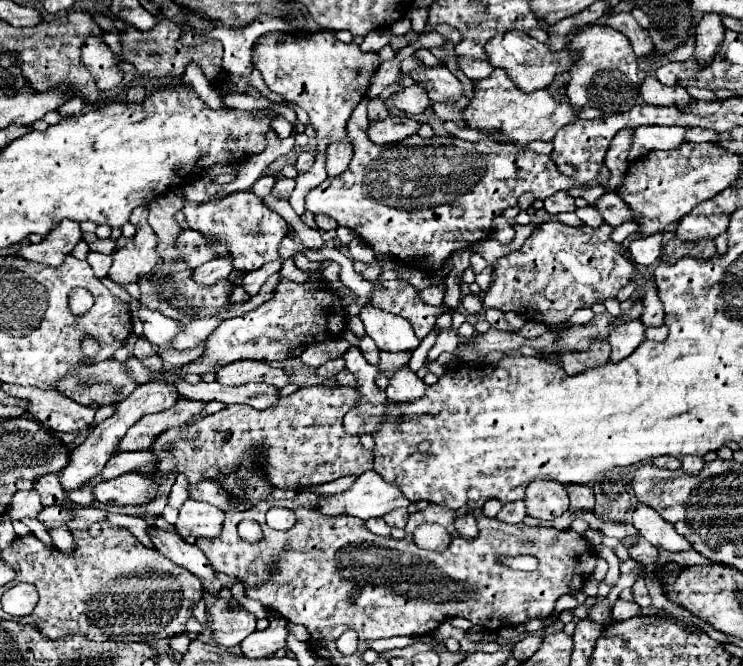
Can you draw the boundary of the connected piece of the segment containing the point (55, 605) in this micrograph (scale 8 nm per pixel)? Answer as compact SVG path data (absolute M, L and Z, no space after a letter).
M105 528L97 538L87 530L75 530L71 552L61 552L57 546L45 544L33 534L17 536L5 550L1 550L1 554L5 562L17 570L15 580L29 582L39 592L35 612L17 622L35 626L51 640L59 640L69 634L83 634L95 642L145 642L151 646L153 640L183 634L185 622L193 616L193 604L203 598L201 580L197 576L167 560L159 550L143 546L127 528Z

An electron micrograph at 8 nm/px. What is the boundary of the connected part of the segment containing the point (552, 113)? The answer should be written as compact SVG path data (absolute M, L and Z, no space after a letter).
M495 68L487 78L477 80L475 84L475 96L469 100L467 108L463 110L463 122L467 128L473 130L485 130L485 132L501 132L505 134L507 142L513 144L529 144L533 140L551 142L563 126L567 126L571 120L577 120L575 108L567 102L567 96L561 94L559 100L555 100L547 88L531 94L519 92L511 80L507 80L507 74L501 68Z

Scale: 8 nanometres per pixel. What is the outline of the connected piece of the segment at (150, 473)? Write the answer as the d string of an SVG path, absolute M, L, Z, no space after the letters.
M119 452L113 454L107 462L107 466L103 468L103 480L113 480L121 474L129 474L129 472L137 472L145 478L153 478L159 470L157 470L157 456L151 452Z

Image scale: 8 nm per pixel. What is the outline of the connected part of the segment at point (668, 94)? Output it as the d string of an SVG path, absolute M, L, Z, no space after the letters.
M647 76L643 80L639 94L645 104L655 104L655 106L671 106L671 104L683 106L683 104L687 104L687 100L691 100L691 96L687 94L685 88L665 86L655 76Z

